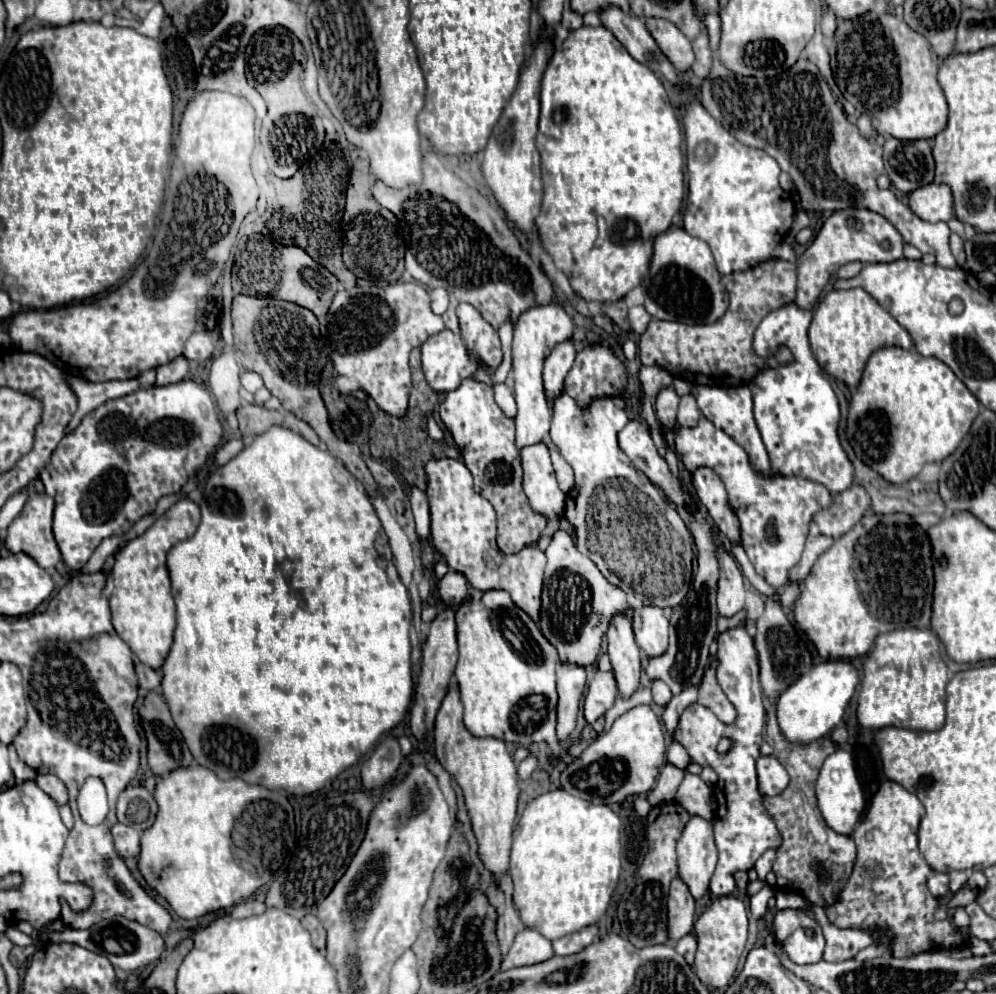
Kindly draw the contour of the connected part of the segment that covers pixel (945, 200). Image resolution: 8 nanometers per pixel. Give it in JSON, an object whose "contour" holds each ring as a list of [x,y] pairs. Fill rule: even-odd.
{"contour":[[[930,183],[910,193],[910,209],[924,221],[950,221],[954,217],[954,199],[948,185]]]}

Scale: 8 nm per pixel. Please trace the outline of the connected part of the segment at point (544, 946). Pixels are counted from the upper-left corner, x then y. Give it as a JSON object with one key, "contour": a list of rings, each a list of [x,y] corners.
{"contour":[[[524,929],[522,933],[516,935],[514,945],[510,947],[508,955],[502,961],[502,969],[512,969],[512,967],[522,967],[522,965],[536,965],[554,955],[552,943],[544,939],[538,931],[534,929]]]}

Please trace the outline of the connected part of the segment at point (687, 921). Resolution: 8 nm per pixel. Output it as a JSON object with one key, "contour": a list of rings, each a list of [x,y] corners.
{"contour":[[[680,877],[672,879],[668,897],[668,931],[672,939],[680,939],[694,927],[696,901]]]}

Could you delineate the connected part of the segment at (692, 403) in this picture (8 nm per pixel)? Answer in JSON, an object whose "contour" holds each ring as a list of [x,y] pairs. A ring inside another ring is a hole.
{"contour":[[[692,395],[680,397],[680,407],[678,407],[678,425],[682,427],[694,427],[700,419],[700,409],[696,405],[696,399]]]}

